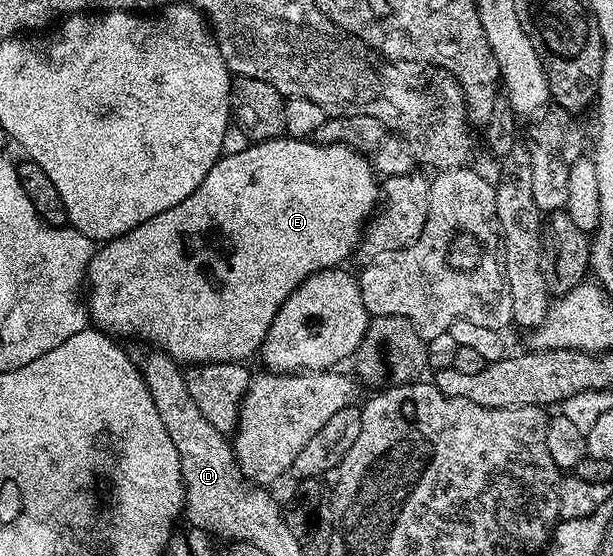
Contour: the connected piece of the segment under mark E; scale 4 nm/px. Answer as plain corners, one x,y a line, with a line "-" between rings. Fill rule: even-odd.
290,137
265,139
252,142
244,151
238,151
232,155
224,154
213,165
213,169
205,173
205,181
201,181
201,185
197,185
197,189
193,189
193,193
189,193
185,201
173,205
173,209
165,209
165,213
157,213
157,217
149,217
149,221
137,225
121,237
106,240
96,250
95,256
91,258
91,263
87,267
85,283
89,291
91,287
91,296
86,296
85,302
90,322
98,330
112,337
118,337
120,340
144,339
145,342
151,343
147,345
164,351
170,359
174,359
180,365
243,363
250,355
258,356
265,337
269,333
269,325
273,325
273,319
277,317
283,302
314,271
327,271
330,267
346,264
346,259
356,254
361,232
381,199
377,172
372,160
364,152
354,151
344,143
319,141
315,144
311,142
315,141
310,138
292,139

